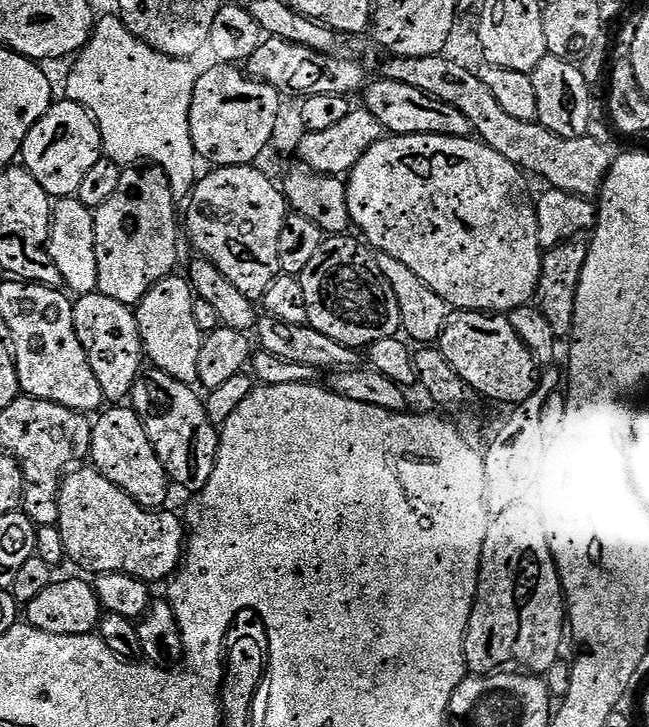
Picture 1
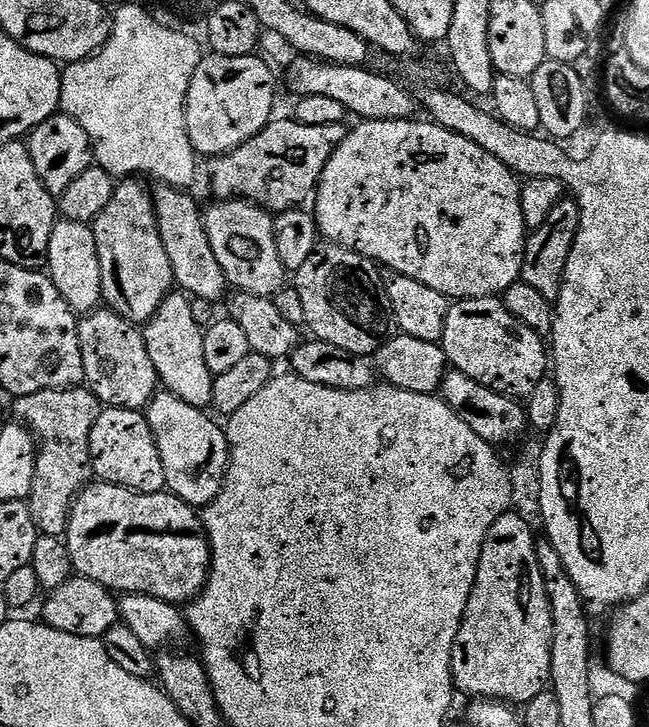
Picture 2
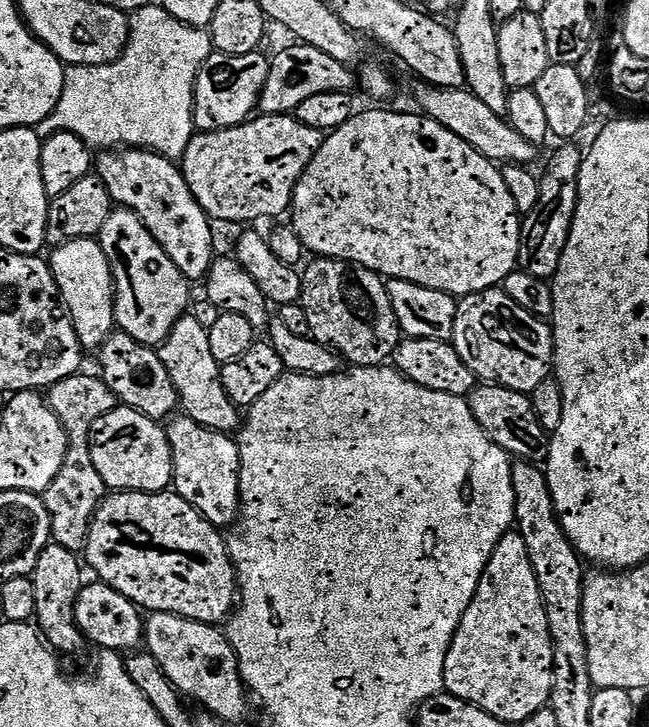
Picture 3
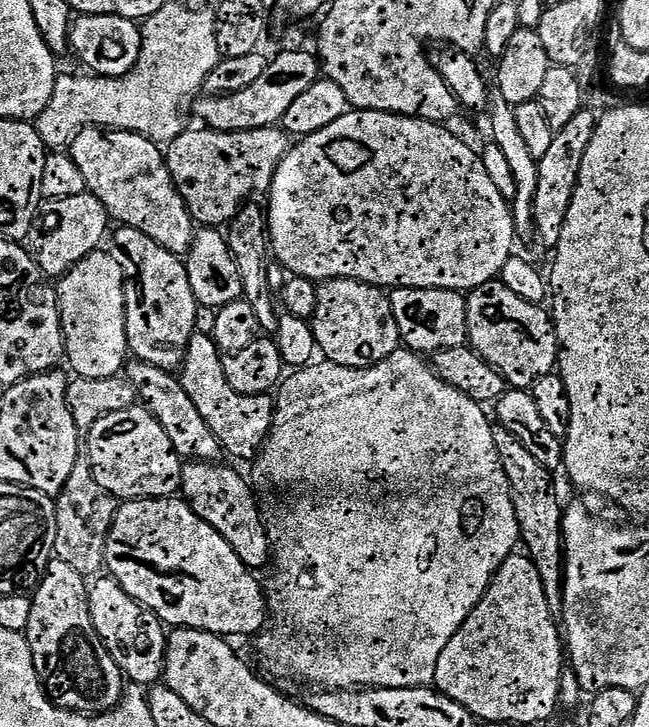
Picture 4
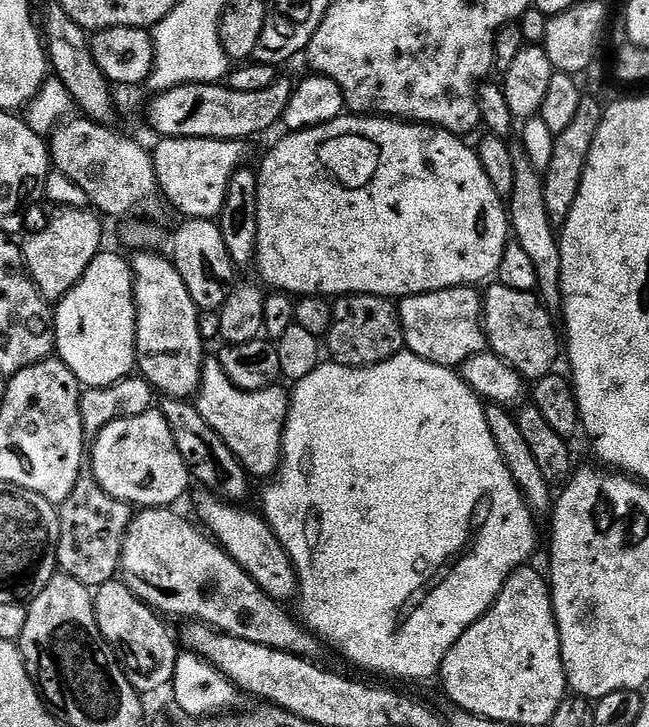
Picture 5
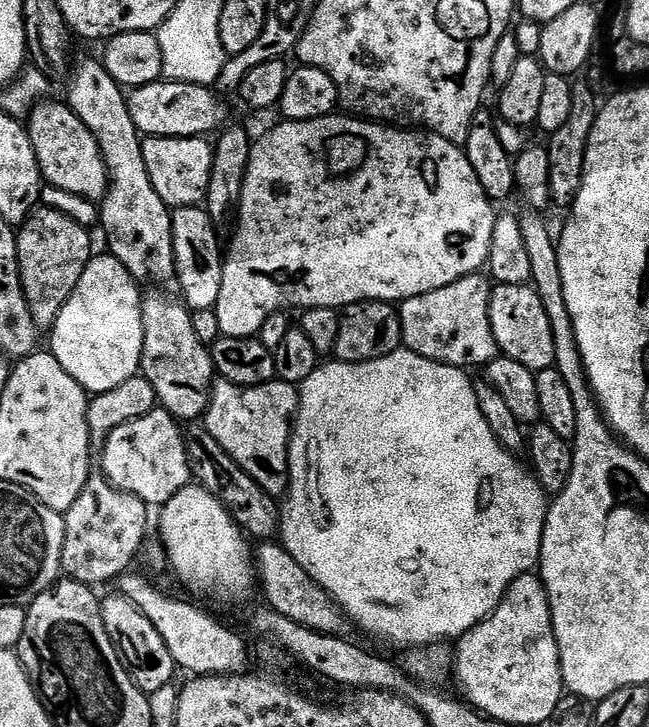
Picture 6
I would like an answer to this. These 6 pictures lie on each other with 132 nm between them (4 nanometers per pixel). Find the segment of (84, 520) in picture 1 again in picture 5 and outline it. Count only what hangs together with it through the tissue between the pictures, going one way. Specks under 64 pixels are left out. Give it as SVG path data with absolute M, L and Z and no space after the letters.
M171 507L146 508L133 515L132 522L128 525L128 532L124 535L124 549L120 555L122 579L128 585L128 589L138 599L143 600L149 608L165 617L185 616L185 621L199 622L216 629L217 632L224 632L228 636L254 642L258 646L289 652L300 656L303 660L319 661L320 648L322 649L320 637L308 631L295 615L292 617L284 609L287 607L283 603L271 600L245 574L242 566L238 566L228 557L228 553L215 539L205 535L195 523L192 525L190 521L183 520L178 513L172 511L176 510Z

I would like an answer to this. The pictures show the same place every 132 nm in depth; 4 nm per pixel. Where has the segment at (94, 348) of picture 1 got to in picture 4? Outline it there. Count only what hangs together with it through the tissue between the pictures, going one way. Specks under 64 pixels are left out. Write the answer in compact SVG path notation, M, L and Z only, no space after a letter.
M133 359L127 365L126 376L136 389L139 403L162 426L162 430L166 430L166 438L170 438L174 450L181 458L188 462L205 464L214 464L221 459L222 449L218 438L214 438L214 434L198 414L198 408L194 406L194 402L190 402L184 385L171 371Z

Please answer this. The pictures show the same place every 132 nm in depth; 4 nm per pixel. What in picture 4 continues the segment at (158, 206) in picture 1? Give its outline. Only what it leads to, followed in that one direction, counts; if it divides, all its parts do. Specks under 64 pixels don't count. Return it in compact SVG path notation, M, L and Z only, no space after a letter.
M120 226L115 232L115 251L122 257L124 265L126 330L131 355L150 366L167 370L179 369L184 363L188 343L198 332L198 305L194 290L190 290L187 263L138 230Z

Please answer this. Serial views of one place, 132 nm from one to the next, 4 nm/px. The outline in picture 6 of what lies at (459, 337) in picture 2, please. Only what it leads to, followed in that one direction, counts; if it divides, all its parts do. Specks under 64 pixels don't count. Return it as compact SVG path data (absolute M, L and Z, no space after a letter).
M496 284L488 309L496 347L503 355L522 362L534 373L553 367L554 334L550 334L550 318L546 318L542 298L538 298L535 288L528 284Z

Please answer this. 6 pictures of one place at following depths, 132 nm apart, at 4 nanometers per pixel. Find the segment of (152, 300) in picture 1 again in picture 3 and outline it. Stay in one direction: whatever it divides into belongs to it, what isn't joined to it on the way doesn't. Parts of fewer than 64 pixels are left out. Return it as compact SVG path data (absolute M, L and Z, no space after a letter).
M185 314L176 323L172 333L165 338L164 343L159 345L158 351L170 374L170 382L174 382L180 395L180 408L183 415L215 432L232 434L241 427L241 409L236 407L222 386L220 381L222 366L210 350L210 338L206 324L195 320L192 314Z

